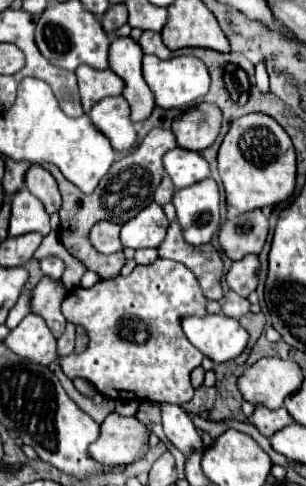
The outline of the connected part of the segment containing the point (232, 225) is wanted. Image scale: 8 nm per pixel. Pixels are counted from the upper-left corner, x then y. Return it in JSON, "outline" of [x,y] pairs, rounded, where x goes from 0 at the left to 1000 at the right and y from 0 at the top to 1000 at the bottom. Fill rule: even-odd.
{"outline":[[[817,434],[745,451],[719,471],[719,508],[752,533],[791,533],[810,521],[850,521],[876,488],[876,447],[856,434]]]}

